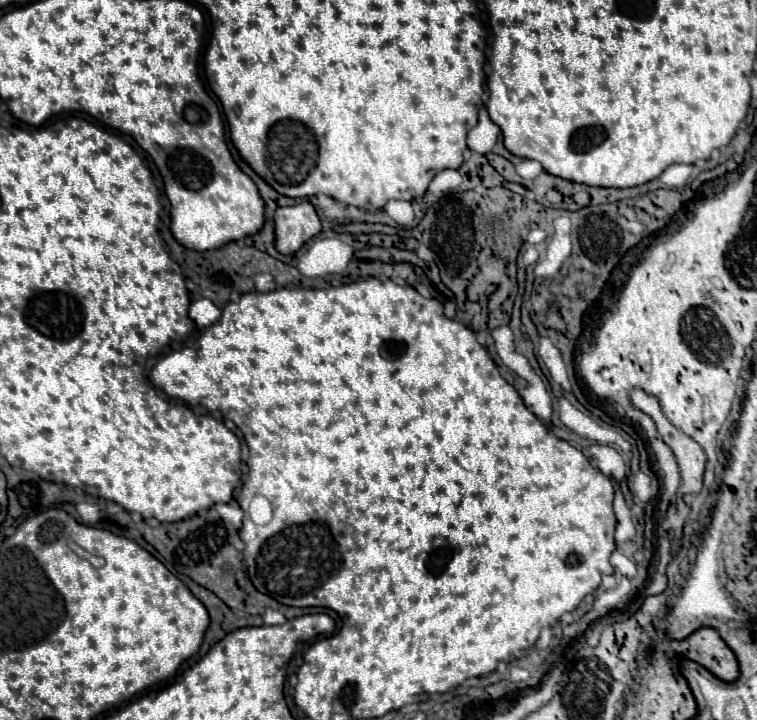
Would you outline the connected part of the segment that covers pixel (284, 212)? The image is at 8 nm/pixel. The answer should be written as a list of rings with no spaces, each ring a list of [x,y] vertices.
[[[300,203],[292,207],[280,207],[274,213],[274,247],[282,255],[296,253],[308,239],[320,233],[320,219],[310,203]]]

